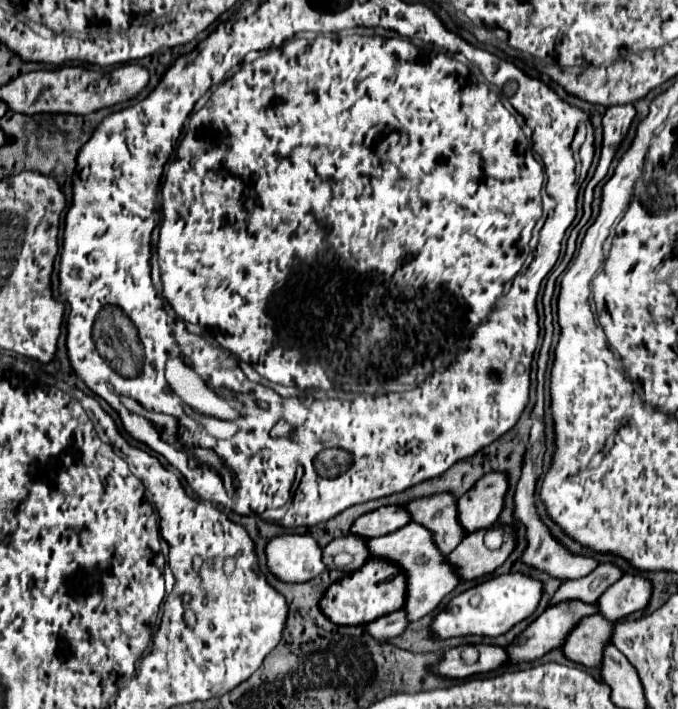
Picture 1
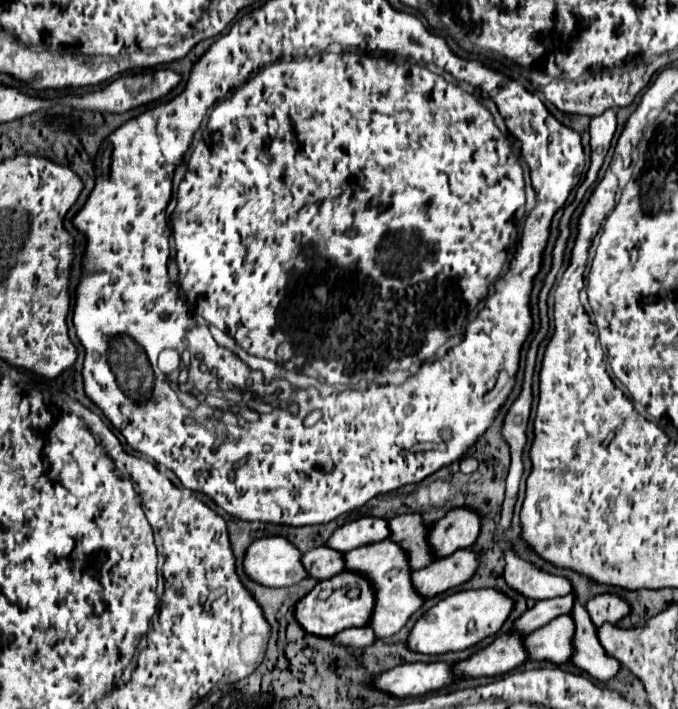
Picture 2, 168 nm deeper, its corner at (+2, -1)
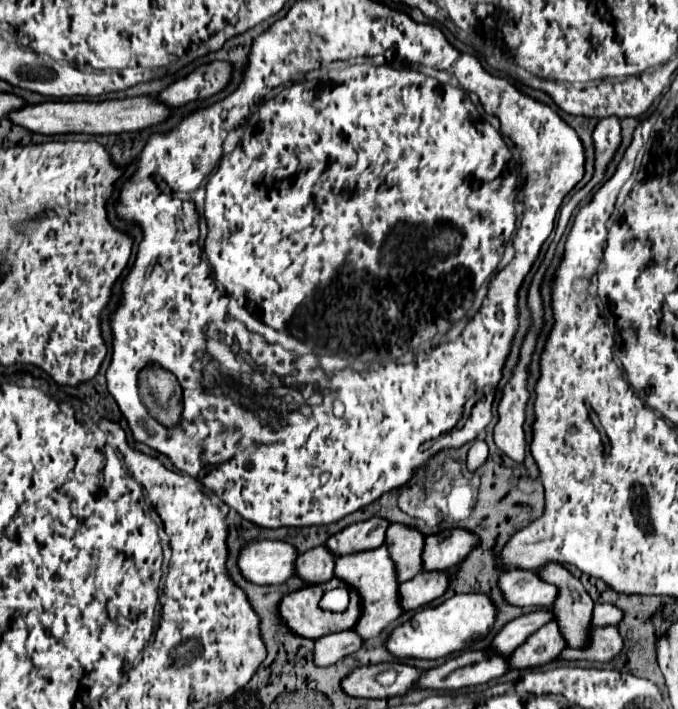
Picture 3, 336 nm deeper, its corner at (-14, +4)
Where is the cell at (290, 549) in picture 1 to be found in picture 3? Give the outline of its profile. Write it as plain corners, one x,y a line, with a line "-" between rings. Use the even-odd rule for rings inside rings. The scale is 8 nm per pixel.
260,539
242,549
238,565
242,575
252,583
282,585
296,575
296,557
298,549
294,545

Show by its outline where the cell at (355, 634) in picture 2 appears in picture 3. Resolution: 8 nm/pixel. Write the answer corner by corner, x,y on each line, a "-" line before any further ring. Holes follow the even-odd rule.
354,629
324,635
322,639
316,639
314,659
320,665
332,665
332,663
340,661
342,657
356,653
362,645
364,645
364,639

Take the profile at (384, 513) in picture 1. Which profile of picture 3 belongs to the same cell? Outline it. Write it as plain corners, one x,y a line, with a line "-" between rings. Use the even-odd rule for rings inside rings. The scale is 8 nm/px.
372,517
368,521
354,523
346,527
344,531
332,535
326,545
328,549
338,557
344,553
356,553
356,551
368,551
376,549
386,541
386,529
390,523
380,517

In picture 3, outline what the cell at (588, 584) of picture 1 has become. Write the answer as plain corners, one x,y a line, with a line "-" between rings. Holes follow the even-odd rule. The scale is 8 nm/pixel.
538,609
526,615
520,615
518,619
510,621
492,641
492,647
496,653
512,653
524,639
528,639
536,629
544,627
548,621
554,621
552,609

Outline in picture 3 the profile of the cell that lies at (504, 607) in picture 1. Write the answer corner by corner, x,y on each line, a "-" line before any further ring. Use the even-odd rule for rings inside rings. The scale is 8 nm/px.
466,593
446,599
438,607
428,607
418,611
408,623
394,629
386,647
396,657
416,657
416,659
440,659
460,649
466,649
480,635
484,635
496,621
496,605
486,593

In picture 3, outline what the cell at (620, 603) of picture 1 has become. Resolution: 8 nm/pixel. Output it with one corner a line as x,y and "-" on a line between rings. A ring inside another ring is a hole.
600,603
594,607
594,617
592,617
592,625
594,627
604,627
604,625
618,625
620,619
624,617
622,609
618,609
612,603

